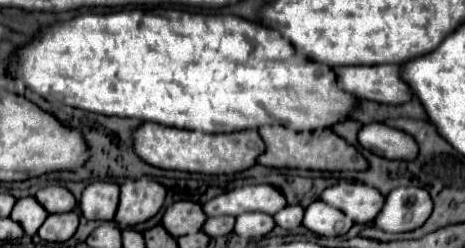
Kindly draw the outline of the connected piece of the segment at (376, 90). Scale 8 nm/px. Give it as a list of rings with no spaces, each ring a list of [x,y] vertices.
[[[395,64],[343,66],[335,68],[335,74],[345,90],[361,96],[363,100],[405,104],[413,98],[409,86],[405,84],[405,80],[401,80],[401,68]]]

